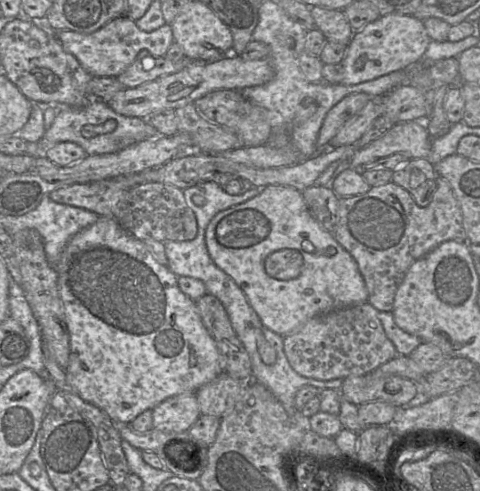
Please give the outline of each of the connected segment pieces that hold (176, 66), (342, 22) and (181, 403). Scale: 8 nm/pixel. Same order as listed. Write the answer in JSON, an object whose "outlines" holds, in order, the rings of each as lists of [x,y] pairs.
{"outlines":[[[[144,50],[116,78],[126,88],[134,88],[161,76],[177,73],[191,62],[187,58],[172,62],[165,57],[154,57],[148,51]]],[[[311,7],[311,14],[318,29],[327,40],[348,45],[354,30],[346,19],[343,11],[321,7]]],[[[195,392],[170,397],[152,410],[153,429],[169,432],[187,432],[200,417]]]]}

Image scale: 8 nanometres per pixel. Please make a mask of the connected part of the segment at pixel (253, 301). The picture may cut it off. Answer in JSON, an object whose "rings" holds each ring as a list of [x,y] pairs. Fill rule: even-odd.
{"rings":[[[269,185],[263,187],[255,197],[217,213],[208,223],[204,232],[204,239],[207,251],[213,262],[230,276],[243,291],[250,306],[257,313],[262,324],[282,337],[298,332],[310,319],[320,314],[367,303],[368,290],[356,261],[351,254],[336,241],[332,232],[324,229],[313,217],[303,198],[302,192],[293,187],[284,185]]]}

